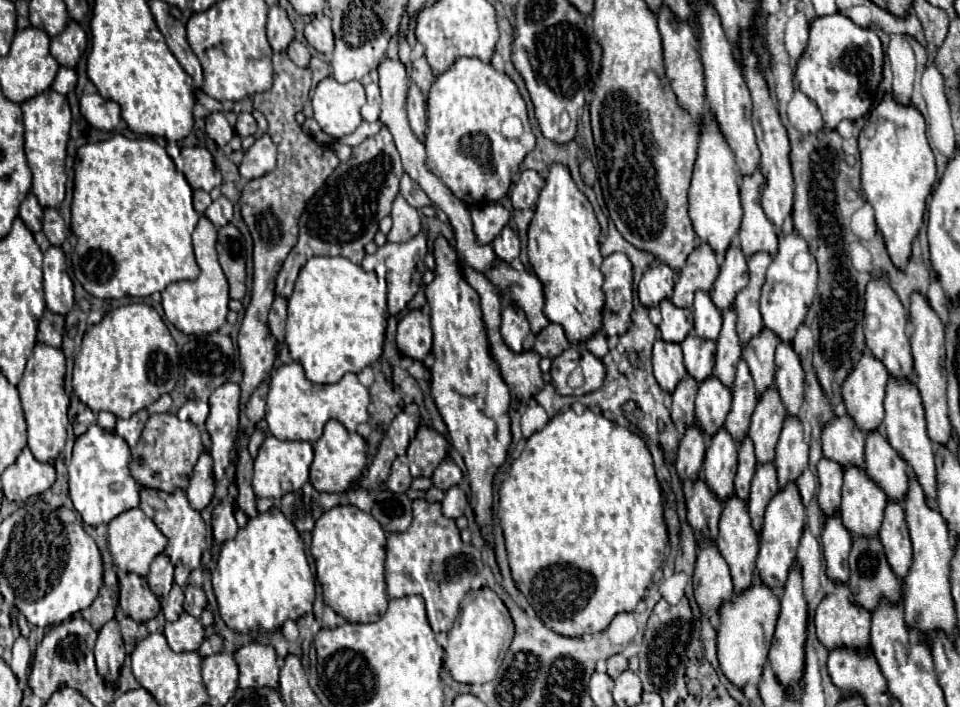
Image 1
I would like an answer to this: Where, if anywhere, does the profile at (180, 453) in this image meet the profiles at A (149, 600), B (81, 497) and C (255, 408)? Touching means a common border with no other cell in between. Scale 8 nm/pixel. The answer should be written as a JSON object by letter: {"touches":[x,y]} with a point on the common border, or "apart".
{"A":"apart","B":{"touches":[130,469]},"C":"apart"}

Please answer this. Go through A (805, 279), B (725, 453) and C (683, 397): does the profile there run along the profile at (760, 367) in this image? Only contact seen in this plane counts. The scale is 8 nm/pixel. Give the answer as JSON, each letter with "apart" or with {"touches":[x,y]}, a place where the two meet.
{"A":{"touches":[773,332]},"B":"apart","C":"apart"}

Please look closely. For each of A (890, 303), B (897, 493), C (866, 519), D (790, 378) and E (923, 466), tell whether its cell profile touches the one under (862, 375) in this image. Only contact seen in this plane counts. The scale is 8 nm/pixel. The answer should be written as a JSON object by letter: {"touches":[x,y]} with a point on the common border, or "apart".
{"A":{"touches":[878,360]},"B":{"touches":[873,430]},"C":"apart","D":"apart","E":{"touches":[883,403]}}

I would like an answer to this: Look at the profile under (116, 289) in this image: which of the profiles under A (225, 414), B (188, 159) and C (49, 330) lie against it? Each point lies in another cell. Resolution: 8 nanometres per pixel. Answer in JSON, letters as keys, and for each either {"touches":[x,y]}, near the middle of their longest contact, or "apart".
{"A":"apart","B":{"touches":[183,175]},"C":"apart"}

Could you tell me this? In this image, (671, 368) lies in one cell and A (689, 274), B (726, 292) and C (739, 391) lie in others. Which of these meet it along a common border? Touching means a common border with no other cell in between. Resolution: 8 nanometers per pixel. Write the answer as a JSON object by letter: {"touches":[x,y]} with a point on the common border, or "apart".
{"A":"apart","B":"apart","C":"apart"}

